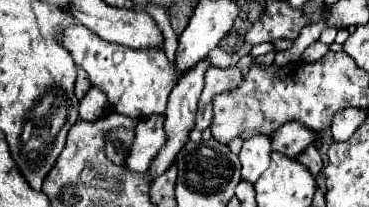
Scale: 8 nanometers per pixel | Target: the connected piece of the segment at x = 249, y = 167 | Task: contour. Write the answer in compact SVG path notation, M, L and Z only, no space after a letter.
M256 135L256 139L244 141L238 157L242 163L242 179L256 183L270 165L270 137Z

